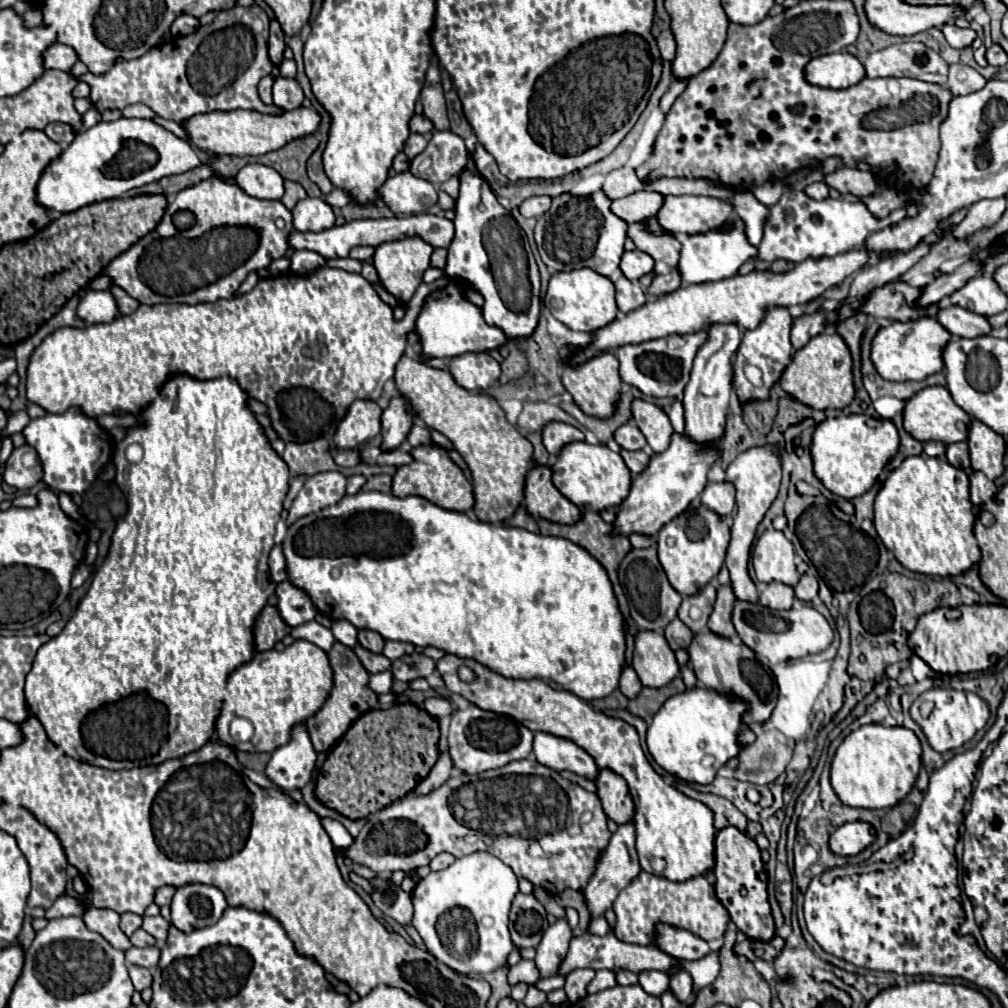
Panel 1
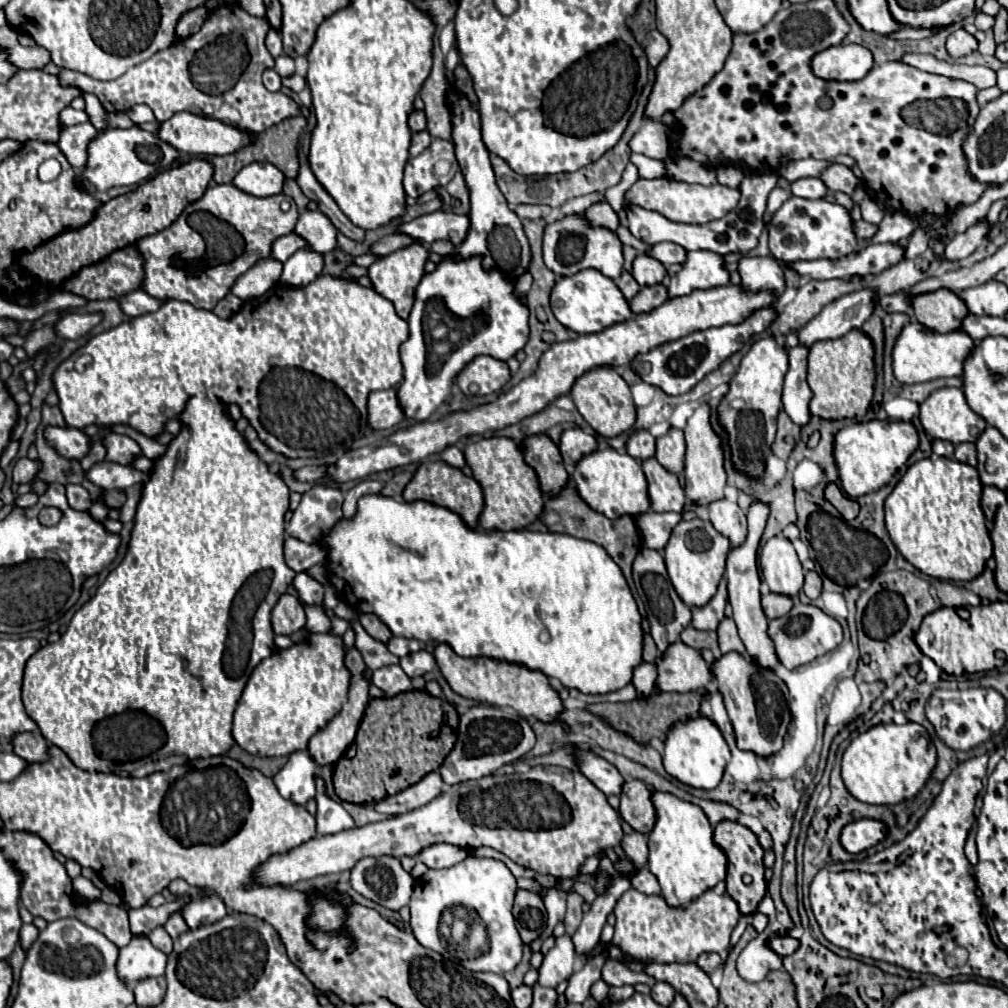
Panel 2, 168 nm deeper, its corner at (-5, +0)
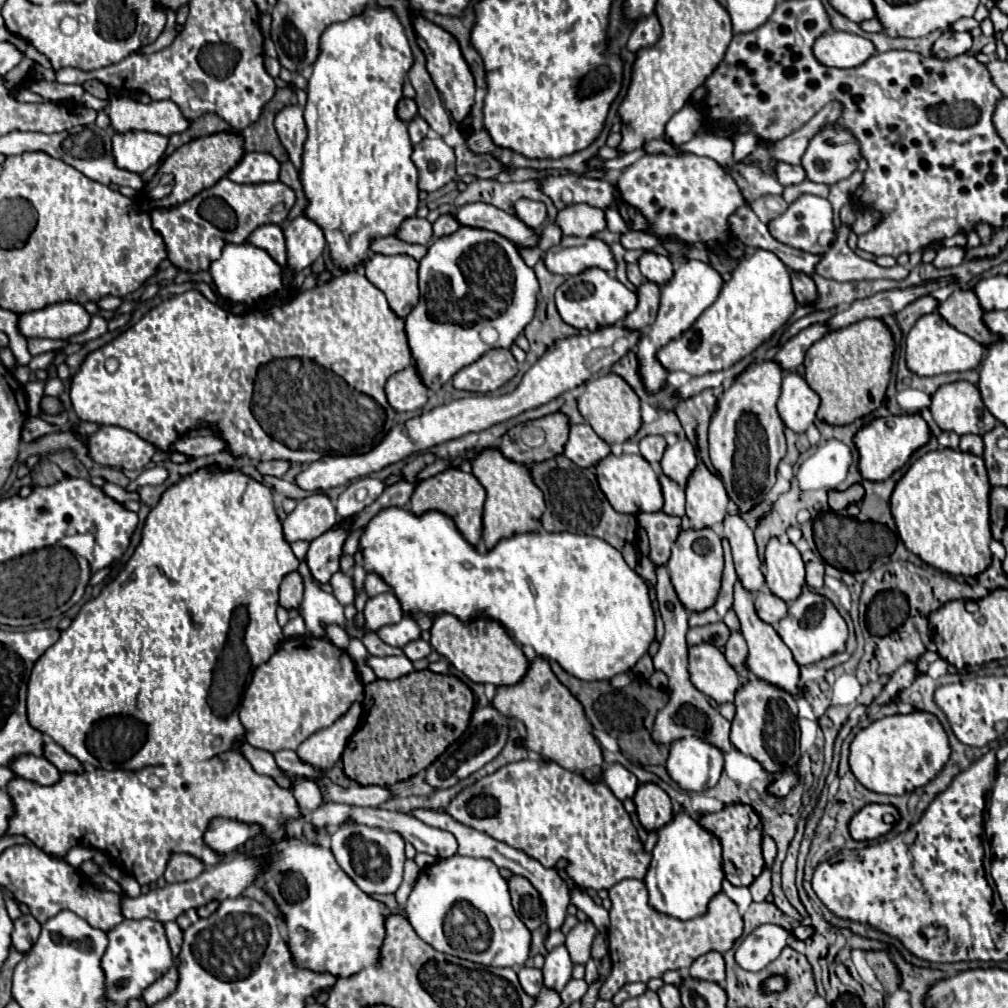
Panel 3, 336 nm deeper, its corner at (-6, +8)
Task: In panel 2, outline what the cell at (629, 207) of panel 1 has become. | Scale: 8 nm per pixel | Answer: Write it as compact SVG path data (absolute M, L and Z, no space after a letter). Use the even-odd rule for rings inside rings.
M605 201L591 205L585 211L585 215L587 215L587 221L589 223L595 223L595 227L607 227L609 231L615 231L615 227L619 227L619 219L617 219L615 211Z

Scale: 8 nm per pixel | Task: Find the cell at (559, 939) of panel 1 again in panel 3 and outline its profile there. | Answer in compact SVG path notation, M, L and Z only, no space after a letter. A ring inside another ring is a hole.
M566 945L554 947L548 955L546 955L546 963L542 967L544 973L544 985L556 991L562 991L564 985L570 981L572 975L572 959L570 953L566 949Z

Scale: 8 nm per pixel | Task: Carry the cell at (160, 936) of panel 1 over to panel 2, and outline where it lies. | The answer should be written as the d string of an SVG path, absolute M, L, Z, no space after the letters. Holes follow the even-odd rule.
M175 913L175 915L171 915L169 921L165 923L165 929L167 929L167 933L169 933L173 939L177 939L177 937L179 937L181 933L185 933L189 927L187 927L183 915L181 915L181 913Z

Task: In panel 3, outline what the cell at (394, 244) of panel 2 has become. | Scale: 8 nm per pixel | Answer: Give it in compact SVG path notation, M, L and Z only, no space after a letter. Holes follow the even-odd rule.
M408 217L406 221L402 221L402 225L396 231L396 237L406 241L406 243L420 243L420 245L428 245L428 241L432 239L432 225L428 219L420 219L420 217Z

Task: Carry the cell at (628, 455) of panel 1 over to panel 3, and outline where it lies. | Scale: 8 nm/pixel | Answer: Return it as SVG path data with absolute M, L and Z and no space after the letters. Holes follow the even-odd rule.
M660 473L660 485L662 485L662 495L664 495L664 507L662 511L668 515L685 515L685 489L678 485L676 481L668 479L664 473Z

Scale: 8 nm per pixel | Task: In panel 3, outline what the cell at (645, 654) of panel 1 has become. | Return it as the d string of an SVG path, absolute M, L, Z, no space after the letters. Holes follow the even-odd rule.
M710 643L688 647L688 673L692 685L700 693L712 697L718 705L734 701L740 677L728 665L724 655Z

